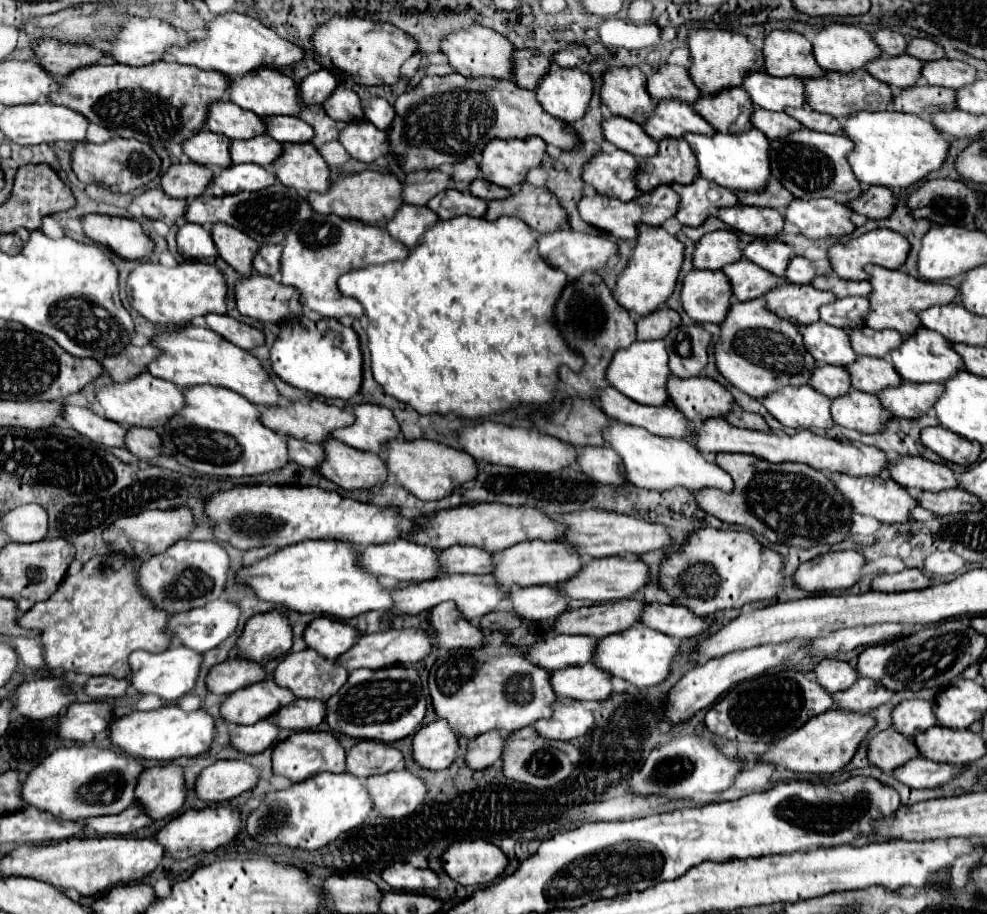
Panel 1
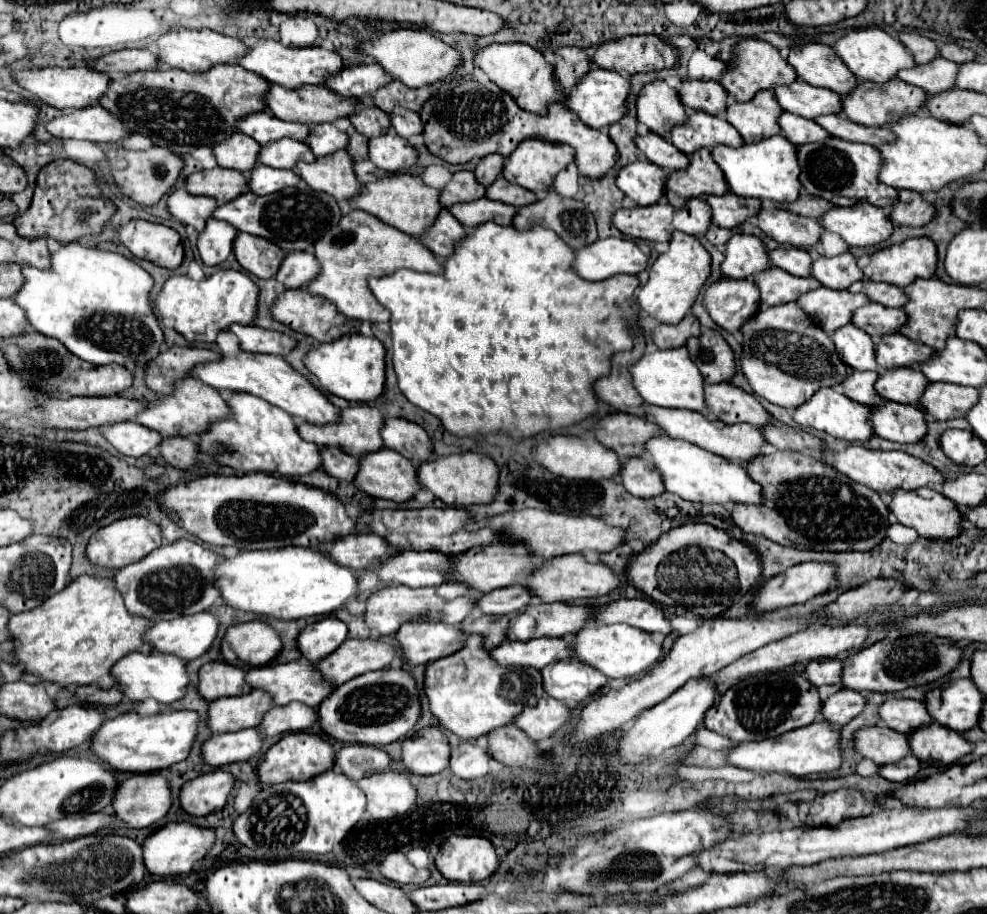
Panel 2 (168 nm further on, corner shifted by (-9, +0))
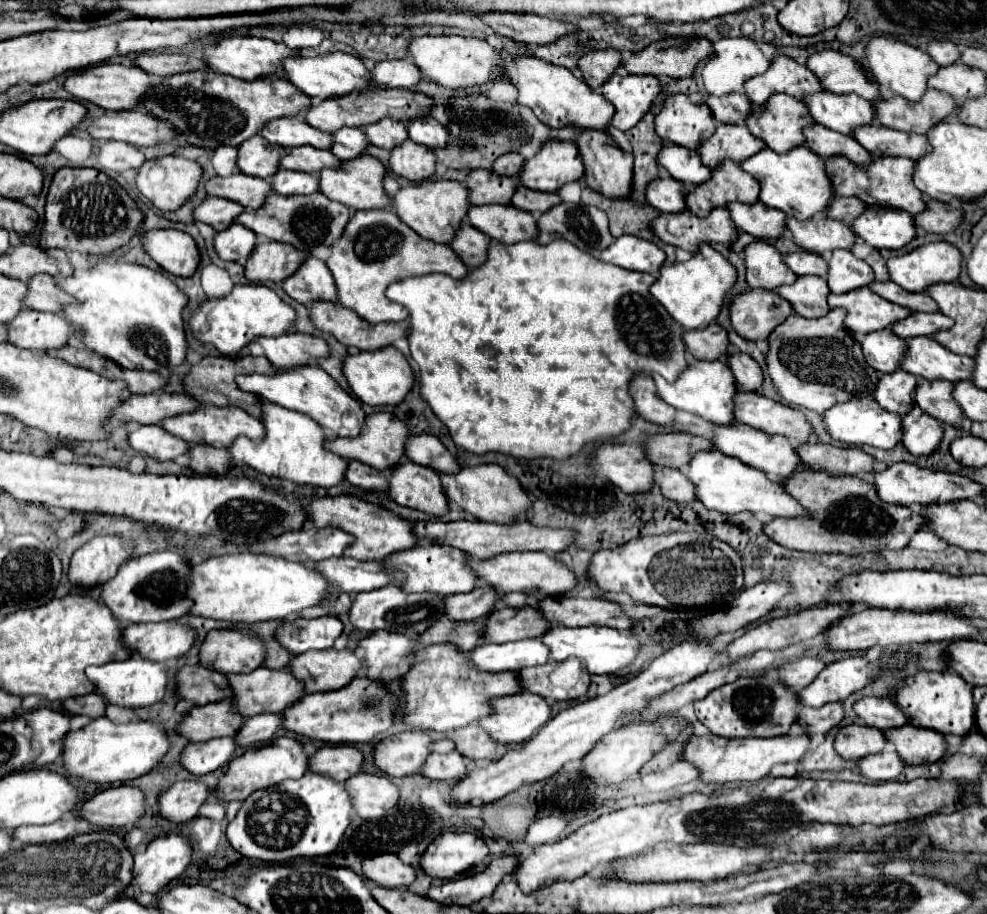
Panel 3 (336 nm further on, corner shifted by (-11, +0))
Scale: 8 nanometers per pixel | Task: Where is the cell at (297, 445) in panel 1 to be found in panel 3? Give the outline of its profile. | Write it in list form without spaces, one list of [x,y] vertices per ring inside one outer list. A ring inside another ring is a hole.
[[[351,459],[347,463],[347,471],[345,471],[345,479],[361,489],[375,489],[375,491],[385,491],[387,489],[387,477],[385,471],[379,471],[371,465],[365,465],[357,459]]]

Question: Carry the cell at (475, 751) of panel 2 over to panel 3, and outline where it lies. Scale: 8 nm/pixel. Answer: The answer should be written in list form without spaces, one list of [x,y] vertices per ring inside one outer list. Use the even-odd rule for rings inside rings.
[[[459,751],[449,753],[431,753],[427,757],[423,775],[435,781],[447,781],[447,779],[459,779],[467,775],[467,763],[465,757],[459,755]]]

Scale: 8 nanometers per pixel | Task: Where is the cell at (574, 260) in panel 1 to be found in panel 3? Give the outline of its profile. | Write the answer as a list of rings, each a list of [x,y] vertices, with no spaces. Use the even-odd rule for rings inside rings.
[[[623,235],[615,239],[601,255],[599,261],[613,263],[631,271],[659,271],[665,261],[665,253],[651,241],[643,241],[639,237]]]

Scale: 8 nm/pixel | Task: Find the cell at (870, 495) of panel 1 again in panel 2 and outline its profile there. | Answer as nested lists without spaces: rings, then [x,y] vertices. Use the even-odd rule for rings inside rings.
[[[921,487],[917,491],[895,491],[891,503],[889,503],[889,509],[893,511],[893,515],[897,517],[899,523],[907,525],[907,527],[913,527],[921,537],[925,539],[953,539],[953,537],[959,537],[961,533],[961,521],[963,521],[963,515],[961,511],[957,509],[957,505],[947,499],[945,495],[941,495],[939,491],[933,491],[929,487]]]

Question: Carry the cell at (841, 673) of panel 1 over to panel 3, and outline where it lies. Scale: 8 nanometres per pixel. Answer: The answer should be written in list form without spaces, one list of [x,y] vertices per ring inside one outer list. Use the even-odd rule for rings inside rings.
[[[803,657],[799,661],[791,661],[779,667],[779,675],[783,683],[787,683],[791,689],[801,691],[809,683],[815,681],[815,677],[825,669],[825,663],[817,657]]]

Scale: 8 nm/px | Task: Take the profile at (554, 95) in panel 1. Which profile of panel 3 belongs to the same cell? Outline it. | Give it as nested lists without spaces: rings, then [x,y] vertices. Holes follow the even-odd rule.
[[[613,73],[601,89],[603,97],[615,107],[611,127],[621,131],[635,127],[639,119],[649,111],[659,89],[661,87],[657,79],[651,75]]]

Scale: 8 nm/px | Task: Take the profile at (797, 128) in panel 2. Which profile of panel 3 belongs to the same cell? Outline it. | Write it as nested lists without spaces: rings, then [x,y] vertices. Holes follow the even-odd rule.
[[[817,123],[809,125],[803,129],[803,135],[805,135],[805,145],[811,151],[815,151],[819,157],[845,155],[853,163],[859,163],[859,165],[865,165],[873,159],[851,135],[835,133],[823,125],[817,125]]]

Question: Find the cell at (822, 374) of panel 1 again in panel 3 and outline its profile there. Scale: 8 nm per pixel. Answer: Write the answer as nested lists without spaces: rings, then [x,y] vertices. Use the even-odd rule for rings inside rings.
[[[897,369],[893,373],[879,375],[879,383],[873,391],[873,397],[883,409],[899,415],[907,415],[907,411],[911,411],[911,407],[915,405],[911,401],[915,385],[917,385],[915,375],[903,369]]]

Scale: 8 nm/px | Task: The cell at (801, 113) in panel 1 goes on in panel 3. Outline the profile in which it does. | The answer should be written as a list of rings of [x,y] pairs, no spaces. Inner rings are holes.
[[[863,125],[855,127],[853,137],[873,155],[897,155],[919,159],[931,147],[923,135],[917,133],[901,133],[895,129],[887,129],[883,125]]]

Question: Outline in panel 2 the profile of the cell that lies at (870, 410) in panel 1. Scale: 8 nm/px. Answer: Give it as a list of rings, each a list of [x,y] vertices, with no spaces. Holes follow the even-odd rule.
[[[885,403],[873,409],[871,423],[875,435],[897,443],[919,443],[927,435],[927,423],[919,407],[903,403]]]

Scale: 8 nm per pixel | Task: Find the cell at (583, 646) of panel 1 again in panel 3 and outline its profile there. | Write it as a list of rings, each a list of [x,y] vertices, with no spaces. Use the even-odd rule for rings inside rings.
[[[525,639],[513,643],[483,643],[469,653],[481,671],[519,671],[531,665],[543,665],[549,659],[547,645],[541,639]]]

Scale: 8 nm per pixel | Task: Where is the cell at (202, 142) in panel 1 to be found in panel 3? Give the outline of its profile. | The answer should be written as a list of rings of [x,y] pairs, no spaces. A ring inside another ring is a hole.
[[[253,135],[237,147],[237,167],[245,175],[267,179],[279,169],[279,157],[283,153],[283,147],[265,141],[261,135]]]

